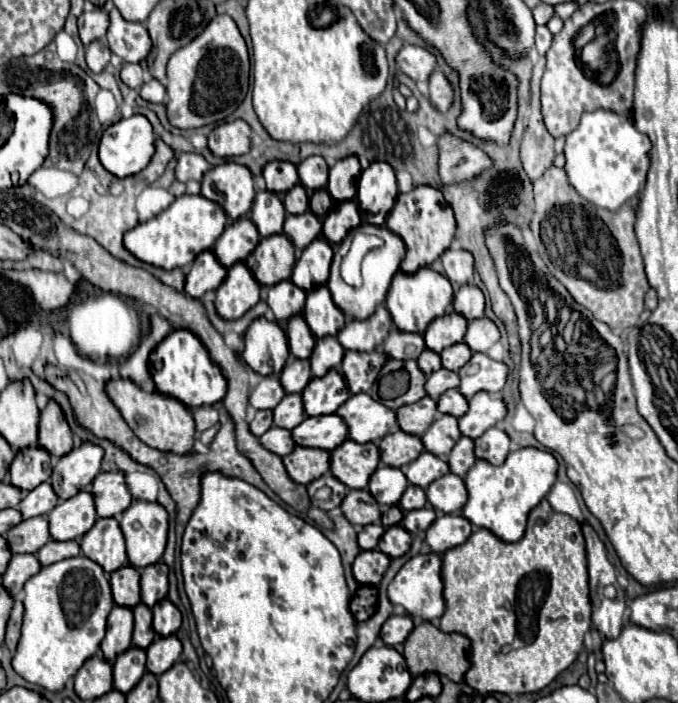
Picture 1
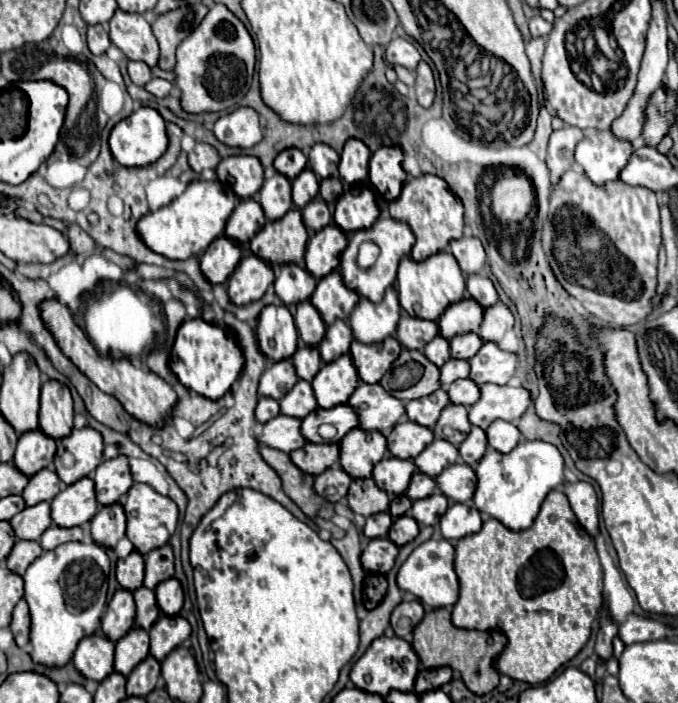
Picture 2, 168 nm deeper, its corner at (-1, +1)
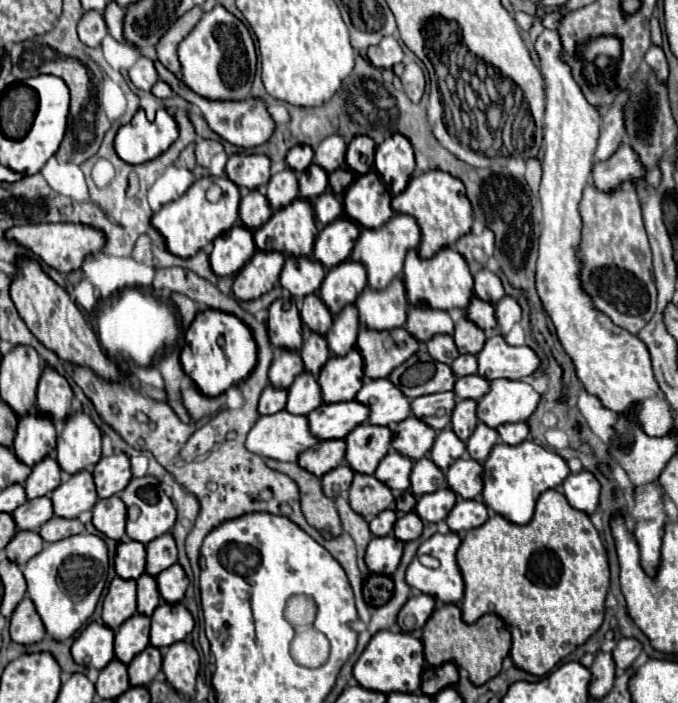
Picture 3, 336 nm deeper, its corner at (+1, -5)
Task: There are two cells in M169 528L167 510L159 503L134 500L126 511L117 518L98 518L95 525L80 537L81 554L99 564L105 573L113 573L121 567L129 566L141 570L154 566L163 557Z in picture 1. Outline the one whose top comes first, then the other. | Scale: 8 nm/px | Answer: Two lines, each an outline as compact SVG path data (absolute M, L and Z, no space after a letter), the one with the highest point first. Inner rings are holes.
M134 500L126 511L117 517L123 532L126 555L129 566L141 570L143 567L154 566L163 557L167 543L169 528L167 510L159 503L149 503L146 500Z
M98 518L80 537L81 554L99 564L105 573L127 566L126 544L117 518Z

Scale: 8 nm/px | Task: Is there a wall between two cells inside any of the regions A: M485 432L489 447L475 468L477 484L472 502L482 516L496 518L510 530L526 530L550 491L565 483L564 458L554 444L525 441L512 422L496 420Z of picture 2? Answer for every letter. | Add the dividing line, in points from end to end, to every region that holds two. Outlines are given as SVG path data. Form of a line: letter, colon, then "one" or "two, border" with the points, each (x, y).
A: two, border (523, 440), (505, 453), (491, 446), (489, 447)

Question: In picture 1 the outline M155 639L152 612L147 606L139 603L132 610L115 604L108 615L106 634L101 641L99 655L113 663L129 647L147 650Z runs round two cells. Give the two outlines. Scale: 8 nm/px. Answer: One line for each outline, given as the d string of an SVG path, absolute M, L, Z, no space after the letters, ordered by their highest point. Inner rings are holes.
M139 603L132 610L134 617L134 631L132 646L147 650L156 639L156 633L152 626L152 612L143 603Z
M115 604L108 615L106 634L101 641L99 655L109 663L132 646L134 617L132 609Z

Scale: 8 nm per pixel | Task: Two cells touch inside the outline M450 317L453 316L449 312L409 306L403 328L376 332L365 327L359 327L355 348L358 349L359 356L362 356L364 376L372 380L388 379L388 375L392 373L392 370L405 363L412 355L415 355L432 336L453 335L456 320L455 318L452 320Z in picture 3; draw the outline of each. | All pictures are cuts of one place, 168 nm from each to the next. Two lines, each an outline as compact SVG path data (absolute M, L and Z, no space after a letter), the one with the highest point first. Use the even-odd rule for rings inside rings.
M409 306L403 328L424 346L432 336L453 335L456 320L450 317L453 316L449 312Z
M359 327L355 348L362 356L363 373L367 379L388 379L392 370L405 363L422 347L404 328L384 332Z

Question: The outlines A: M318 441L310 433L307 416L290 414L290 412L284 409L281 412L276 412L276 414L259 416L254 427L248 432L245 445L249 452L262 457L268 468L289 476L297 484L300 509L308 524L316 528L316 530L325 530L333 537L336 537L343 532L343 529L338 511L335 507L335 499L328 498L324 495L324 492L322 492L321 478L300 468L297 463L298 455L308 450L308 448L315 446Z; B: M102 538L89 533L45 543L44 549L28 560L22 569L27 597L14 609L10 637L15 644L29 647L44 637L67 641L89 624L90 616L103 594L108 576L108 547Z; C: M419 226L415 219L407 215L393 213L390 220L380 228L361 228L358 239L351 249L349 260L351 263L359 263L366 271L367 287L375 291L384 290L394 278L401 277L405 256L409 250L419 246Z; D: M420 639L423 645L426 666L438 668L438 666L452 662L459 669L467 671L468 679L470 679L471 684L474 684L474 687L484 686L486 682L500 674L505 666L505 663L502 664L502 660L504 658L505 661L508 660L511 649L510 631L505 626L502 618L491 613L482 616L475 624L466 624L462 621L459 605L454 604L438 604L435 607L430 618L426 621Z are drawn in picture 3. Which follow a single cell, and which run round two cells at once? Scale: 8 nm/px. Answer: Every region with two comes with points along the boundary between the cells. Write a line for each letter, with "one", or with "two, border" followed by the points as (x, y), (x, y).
A: two, border (264, 459), (272, 457), (282, 461), (296, 462)
B: two, border (27, 596), (33, 603), (45, 636)
C: one
D: one

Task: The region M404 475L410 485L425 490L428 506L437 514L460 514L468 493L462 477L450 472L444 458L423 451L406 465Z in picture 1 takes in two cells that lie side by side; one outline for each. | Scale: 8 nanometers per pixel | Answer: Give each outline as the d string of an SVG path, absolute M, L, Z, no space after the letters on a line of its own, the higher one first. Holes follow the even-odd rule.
M425 450L415 461L411 461L409 465L406 465L403 470L408 484L421 487L423 490L435 482L435 479L450 473L450 467L444 458Z
M451 472L435 479L424 490L428 506L437 514L460 514L468 498L463 478Z

